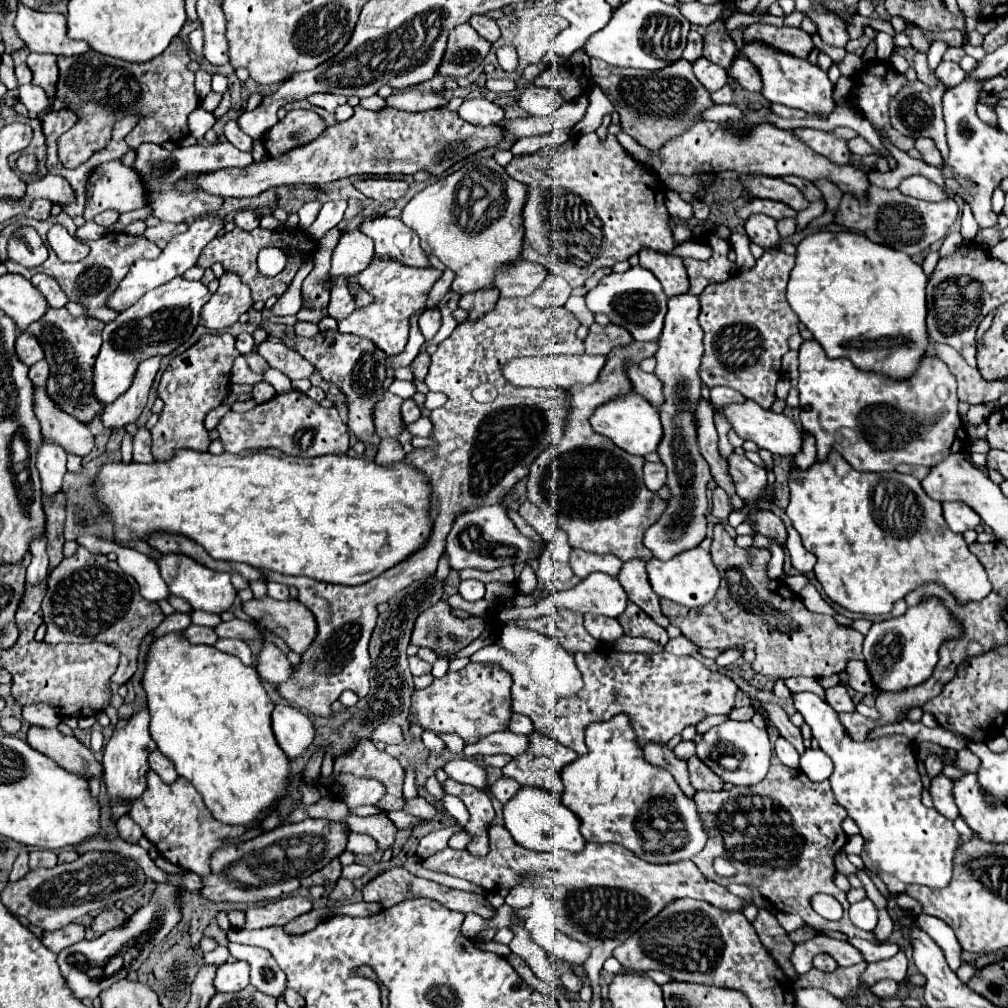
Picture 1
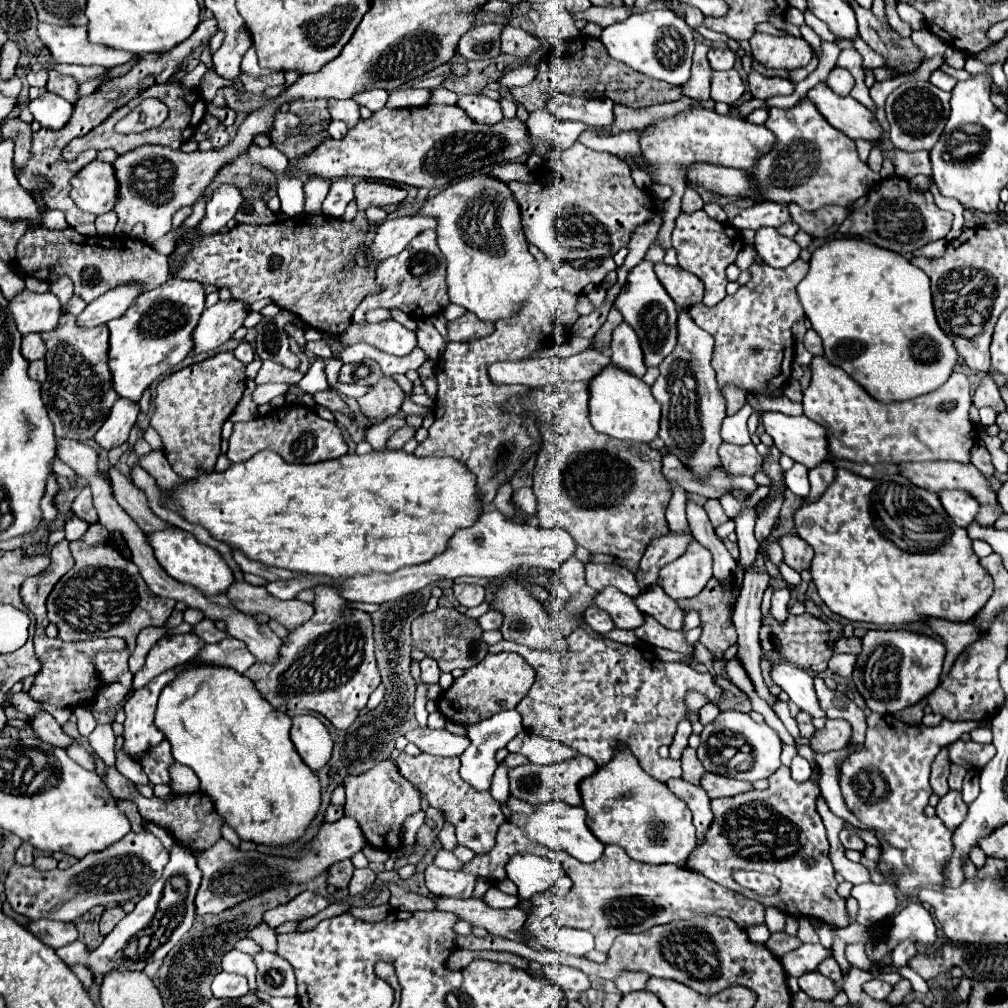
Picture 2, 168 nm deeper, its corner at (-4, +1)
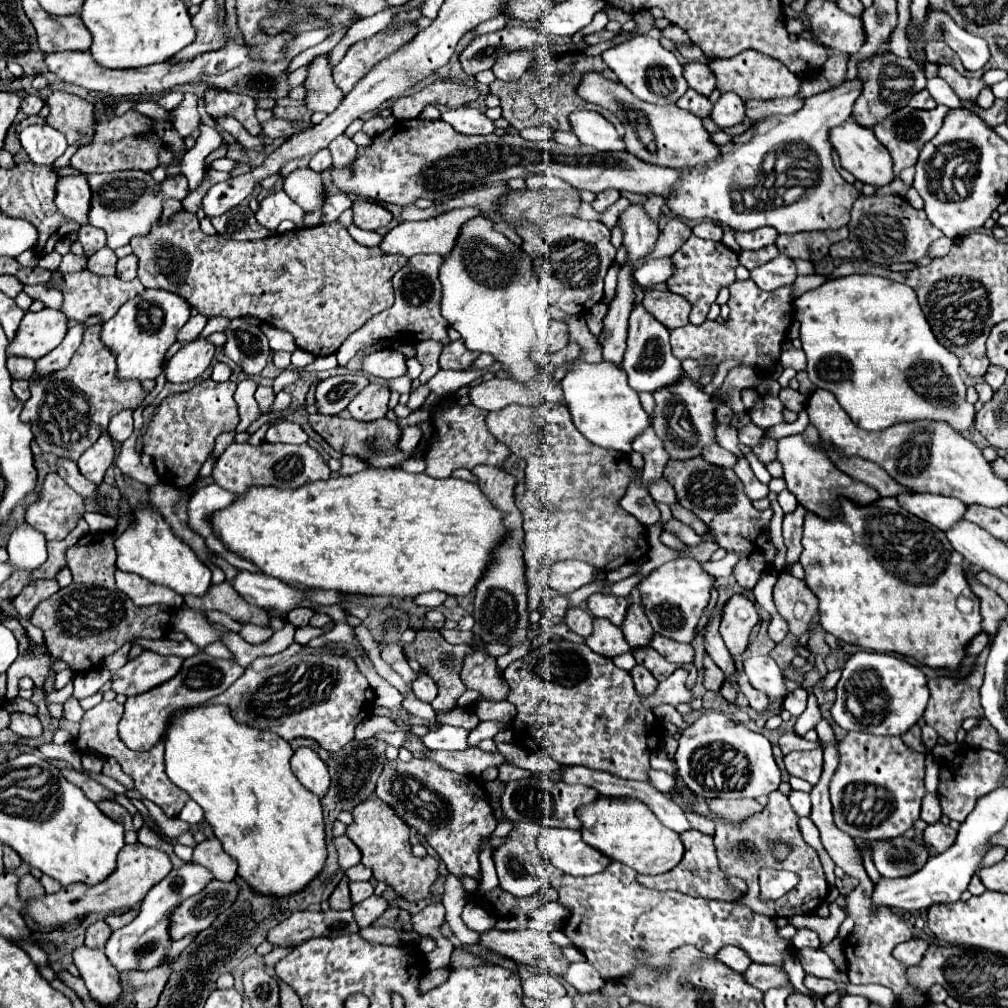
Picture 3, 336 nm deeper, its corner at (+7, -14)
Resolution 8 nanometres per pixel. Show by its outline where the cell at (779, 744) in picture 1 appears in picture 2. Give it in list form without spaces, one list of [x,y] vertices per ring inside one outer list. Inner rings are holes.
[[[796,756],[796,758],[792,760],[790,770],[792,770],[792,778],[794,778],[796,782],[806,782],[806,780],[810,778],[810,774],[812,774],[808,760],[804,760],[802,756]]]

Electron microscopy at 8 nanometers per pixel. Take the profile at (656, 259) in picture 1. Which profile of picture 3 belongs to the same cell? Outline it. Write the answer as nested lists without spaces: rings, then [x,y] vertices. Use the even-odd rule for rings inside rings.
[[[657,289],[645,291],[643,307],[667,329],[677,329],[689,323],[691,305],[687,303],[687,299],[671,291],[657,291]]]

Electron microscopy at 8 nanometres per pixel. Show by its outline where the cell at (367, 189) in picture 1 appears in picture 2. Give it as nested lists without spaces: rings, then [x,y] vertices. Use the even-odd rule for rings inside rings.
[[[362,180],[356,184],[356,202],[358,202],[358,216],[354,218],[354,222],[358,226],[366,226],[368,220],[364,216],[364,212],[370,206],[392,206],[392,204],[400,204],[406,198],[406,190],[404,188],[396,188],[390,184],[382,184],[382,182],[368,182]]]

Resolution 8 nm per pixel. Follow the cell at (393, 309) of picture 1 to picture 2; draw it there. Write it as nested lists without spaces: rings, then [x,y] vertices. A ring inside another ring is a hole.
[[[394,320],[380,324],[364,324],[364,326],[350,324],[350,330],[346,330],[340,336],[340,340],[346,344],[366,342],[394,356],[406,356],[416,348],[416,334]]]

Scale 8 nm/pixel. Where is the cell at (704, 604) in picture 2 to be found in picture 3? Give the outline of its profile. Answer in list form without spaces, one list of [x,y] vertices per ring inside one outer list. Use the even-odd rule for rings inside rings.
[[[705,653],[703,657],[703,665],[705,665],[705,677],[703,677],[703,685],[705,689],[713,689],[713,691],[719,691],[721,683],[723,683],[723,671],[719,671],[719,667],[715,665],[715,661]]]

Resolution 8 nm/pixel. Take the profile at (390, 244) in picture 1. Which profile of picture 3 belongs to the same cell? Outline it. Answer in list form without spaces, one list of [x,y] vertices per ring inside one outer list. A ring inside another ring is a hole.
[[[415,255],[409,257],[407,265],[399,269],[393,277],[393,289],[395,289],[395,303],[391,309],[381,311],[379,315],[373,315],[361,329],[357,329],[353,335],[345,339],[345,343],[337,351],[339,365],[347,365],[347,361],[359,351],[359,347],[375,341],[375,339],[393,339],[401,343],[419,343],[425,339],[437,339],[443,345],[449,343],[447,339],[447,327],[449,323],[439,313],[439,301],[441,301],[441,283],[437,277],[439,265],[443,263],[443,257],[439,255]]]

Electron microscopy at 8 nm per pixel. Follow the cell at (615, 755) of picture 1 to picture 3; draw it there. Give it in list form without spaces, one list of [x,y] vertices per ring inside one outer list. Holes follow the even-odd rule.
[[[601,797],[595,803],[579,807],[577,817],[581,821],[581,835],[587,845],[609,855],[609,859],[621,861],[641,875],[661,875],[671,871],[683,857],[683,843],[675,831],[663,827],[659,819],[649,811],[645,803],[633,797]]]

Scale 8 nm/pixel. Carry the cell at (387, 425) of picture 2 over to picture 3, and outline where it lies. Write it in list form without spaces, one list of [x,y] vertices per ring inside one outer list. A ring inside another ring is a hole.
[[[343,455],[343,459],[341,459],[341,475],[353,475],[367,467],[369,467],[369,463],[365,459],[359,459],[353,455]]]

